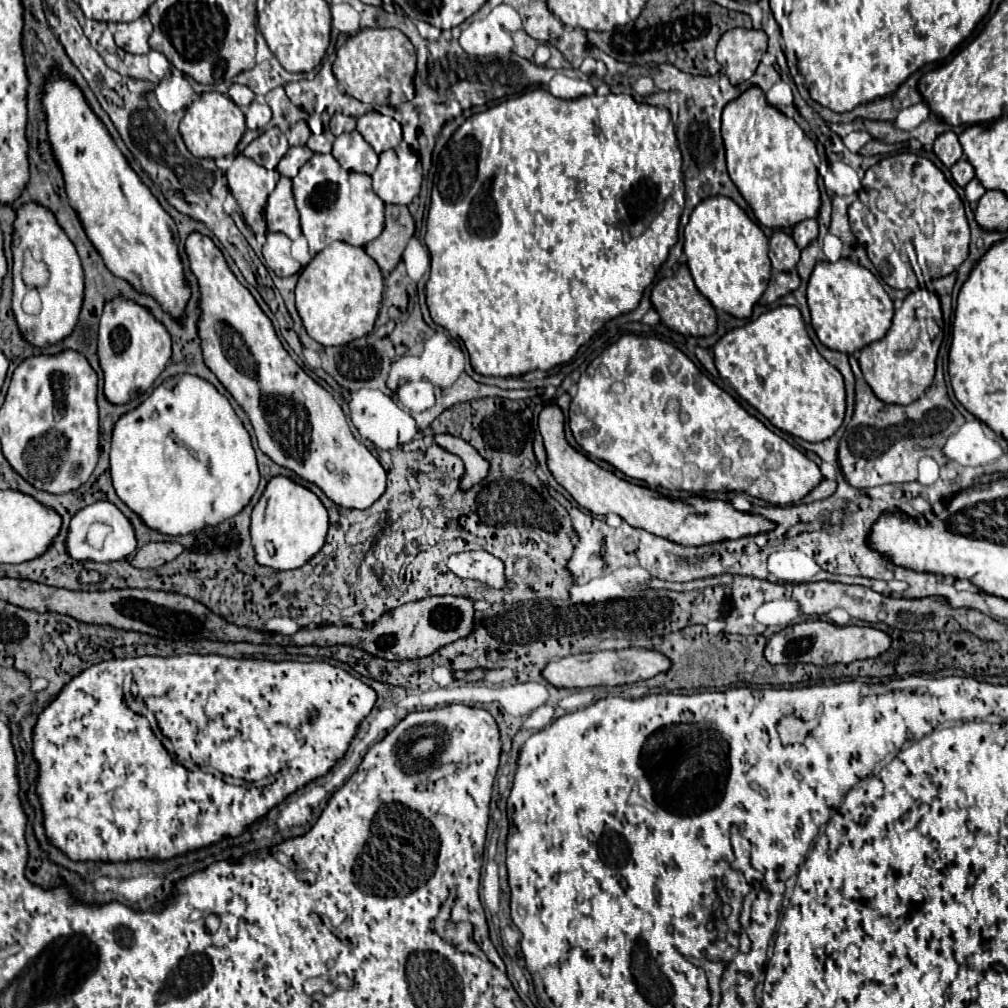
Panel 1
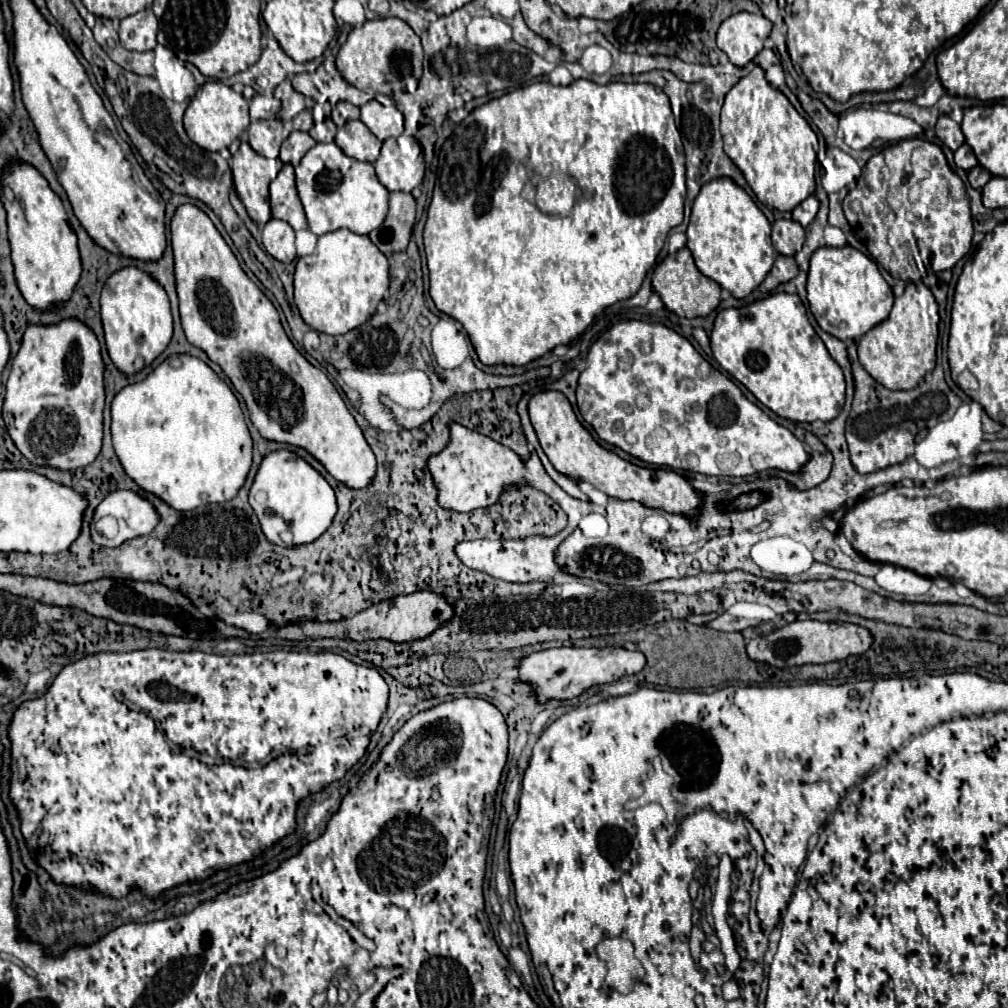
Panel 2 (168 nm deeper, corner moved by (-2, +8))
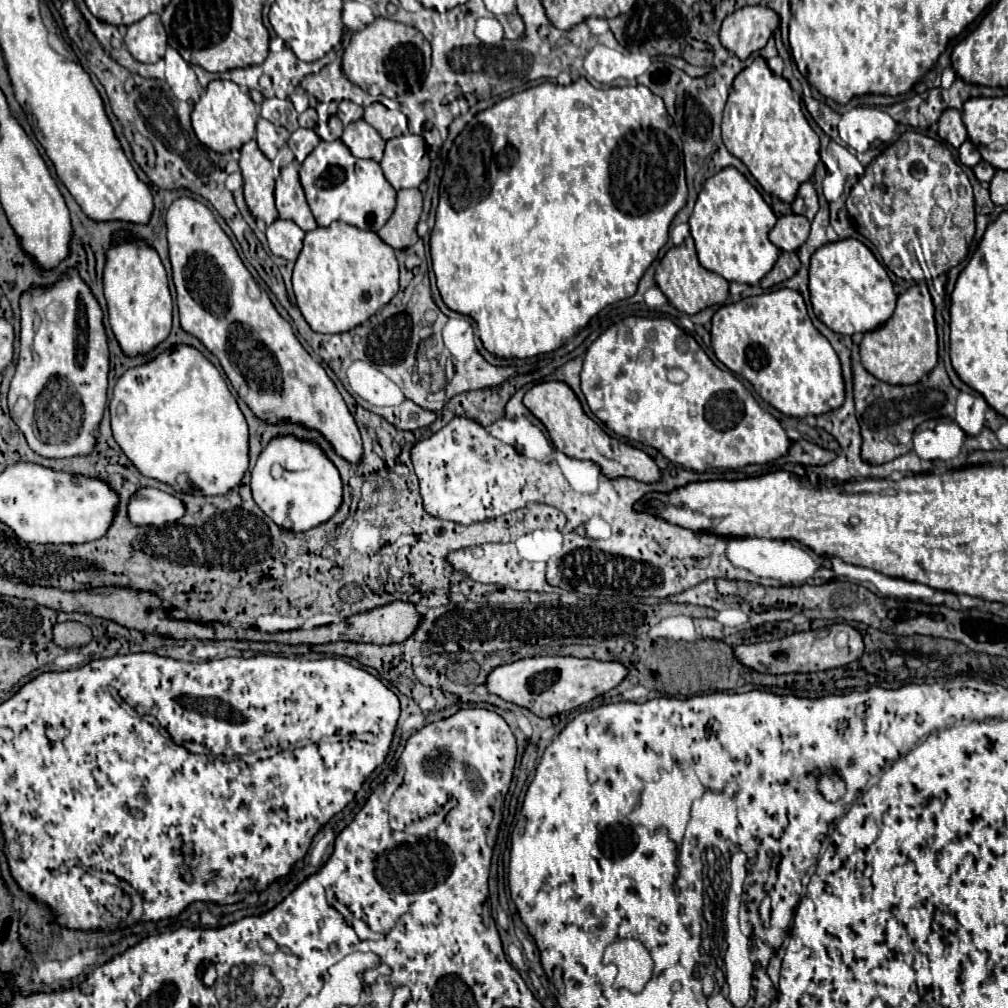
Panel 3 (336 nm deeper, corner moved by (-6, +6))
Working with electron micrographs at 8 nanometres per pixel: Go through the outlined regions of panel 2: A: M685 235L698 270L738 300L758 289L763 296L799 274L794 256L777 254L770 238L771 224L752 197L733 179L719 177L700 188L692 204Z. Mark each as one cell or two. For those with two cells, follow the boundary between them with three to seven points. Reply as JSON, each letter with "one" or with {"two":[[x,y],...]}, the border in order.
{"A":{"two":[[777,254],[768,271],[757,288]]}}

